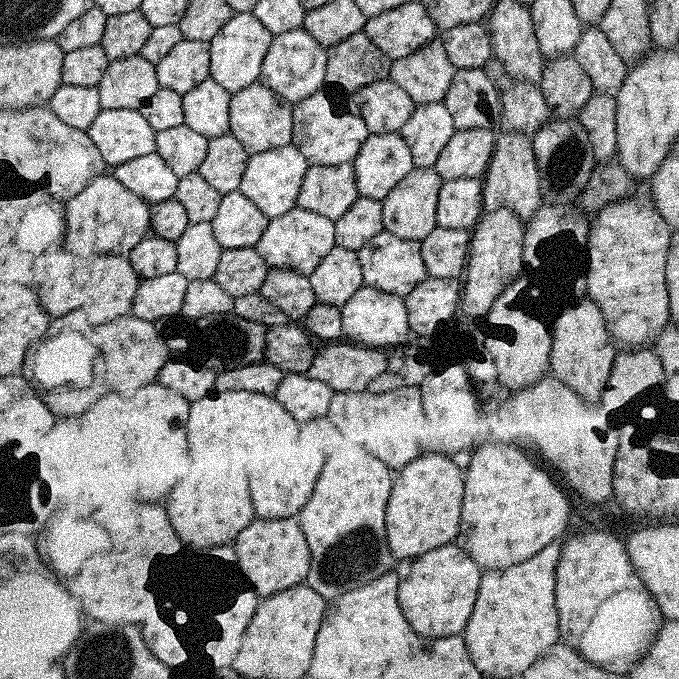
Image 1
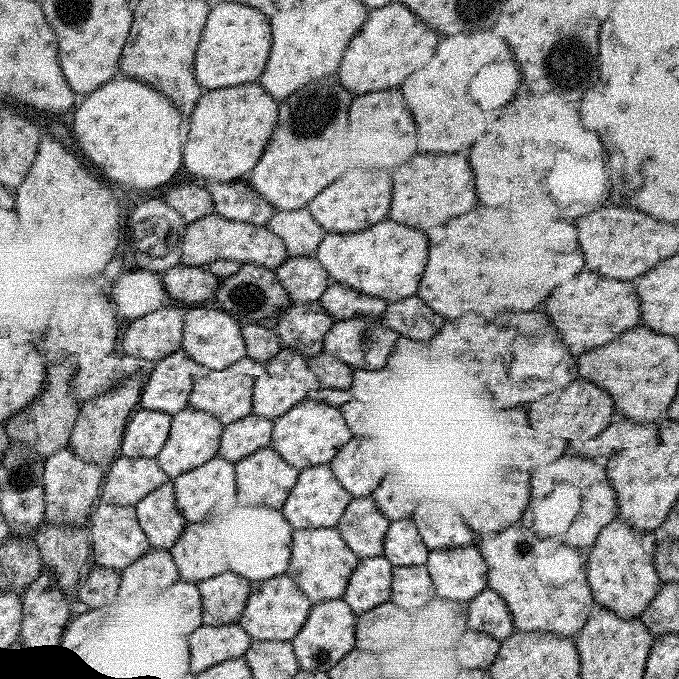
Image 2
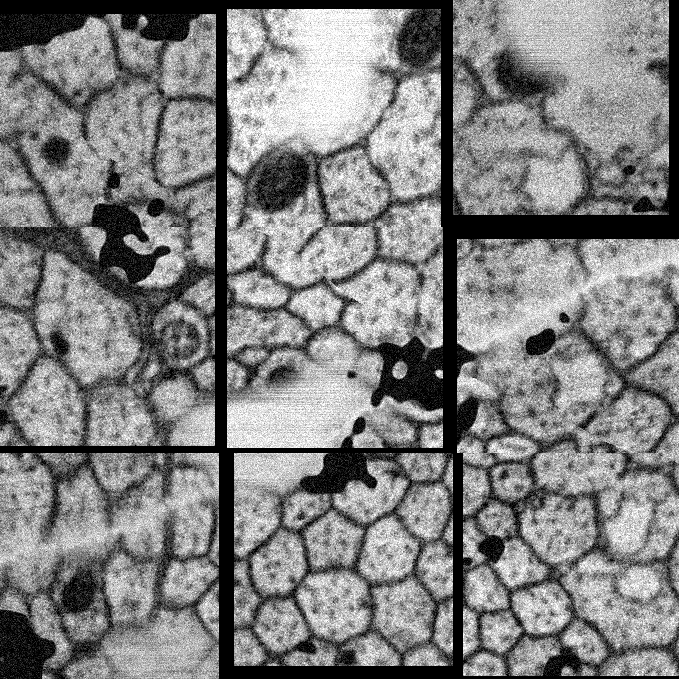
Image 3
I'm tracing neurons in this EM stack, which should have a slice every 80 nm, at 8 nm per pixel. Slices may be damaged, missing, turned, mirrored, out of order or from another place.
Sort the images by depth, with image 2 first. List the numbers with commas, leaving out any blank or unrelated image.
2, 3, 1

